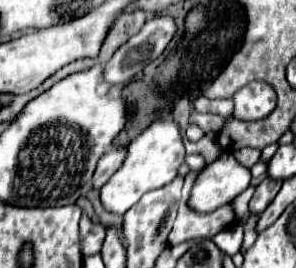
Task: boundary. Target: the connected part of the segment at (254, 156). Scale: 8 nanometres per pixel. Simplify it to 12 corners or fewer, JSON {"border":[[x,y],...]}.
{"border":[[240,149],[234,157],[242,165],[252,167],[260,161],[260,149]]}

